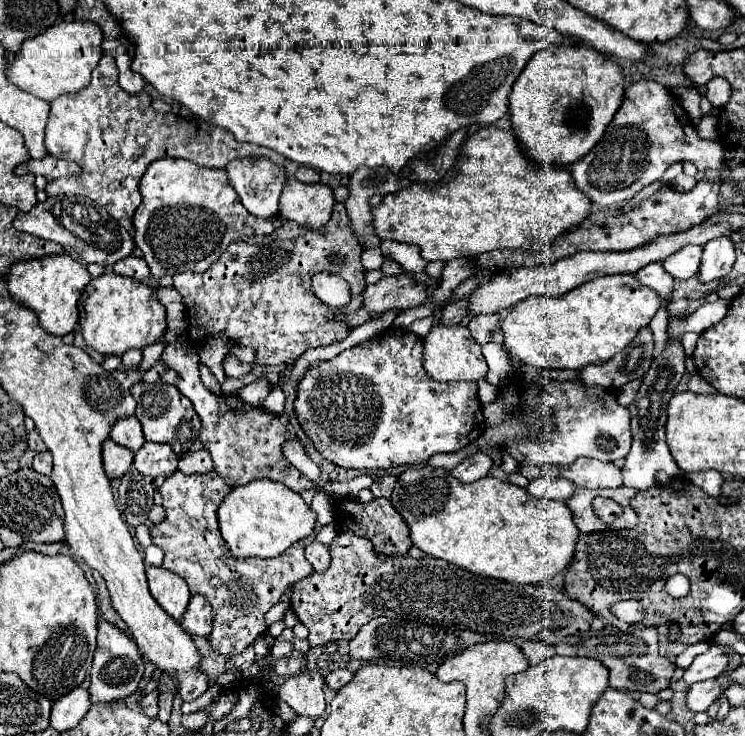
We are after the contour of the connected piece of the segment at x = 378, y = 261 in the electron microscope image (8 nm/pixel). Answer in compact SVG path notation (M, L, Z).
M374 246L362 252L362 266L366 270L378 270L382 264L384 264L384 256L380 252L380 246Z

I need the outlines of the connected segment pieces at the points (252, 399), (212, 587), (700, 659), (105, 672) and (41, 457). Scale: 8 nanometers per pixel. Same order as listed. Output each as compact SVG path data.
M260 378L260 380L232 392L232 396L240 398L242 402L246 402L248 406L254 406L254 408L262 408L268 394L270 394L270 382L266 378Z
M176 470L160 486L162 506L166 508L166 518L160 524L156 524L150 532L152 532L152 542L164 550L162 566L166 570L182 576L188 582L188 588L192 594L202 594L212 604L212 610L214 610L214 628L210 634L212 648L220 654L234 656L234 654L240 654L248 644L252 644L258 638L258 634L266 632L264 614L280 600L282 592L288 586L310 576L312 566L304 558L304 542L302 540L298 540L294 546L290 546L286 552L282 552L276 558L266 558L266 560L262 560L262 558L246 558L246 560L230 558L228 546L222 542L222 536L218 530L218 520L216 520L216 510L228 492L230 492L230 486L214 470L204 472L204 474L182 474L180 470Z
M710 646L704 654L696 656L694 662L684 670L682 678L686 684L694 682L704 682L708 678L716 678L728 664L728 658L724 656L724 650Z
M102 616L98 618L98 648L94 654L94 662L92 662L92 672L90 672L90 702L92 704L106 704L118 698L126 698L132 696L138 688L138 682L144 674L144 660L138 654L136 642L122 630L118 630L116 626L112 626L110 622L106 622Z
M38 452L32 460L32 468L40 474L50 474L52 470L52 456L48 452Z

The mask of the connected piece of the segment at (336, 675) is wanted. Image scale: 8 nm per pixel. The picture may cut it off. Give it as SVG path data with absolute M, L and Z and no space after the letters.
M336 668L336 670L332 670L330 674L328 674L328 686L332 688L332 690L340 690L342 686L346 686L350 680L352 680L352 672L350 670L346 670L346 668Z

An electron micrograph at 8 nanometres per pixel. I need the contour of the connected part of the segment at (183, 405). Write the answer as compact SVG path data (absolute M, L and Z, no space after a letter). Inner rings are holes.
M138 382L132 386L130 394L138 402L134 416L142 424L146 442L168 442L174 448L174 452L180 456L190 450L194 440L198 440L200 418L194 412L192 402L184 394L180 394L180 390L176 386L164 384L164 382L156 382L156 384Z

